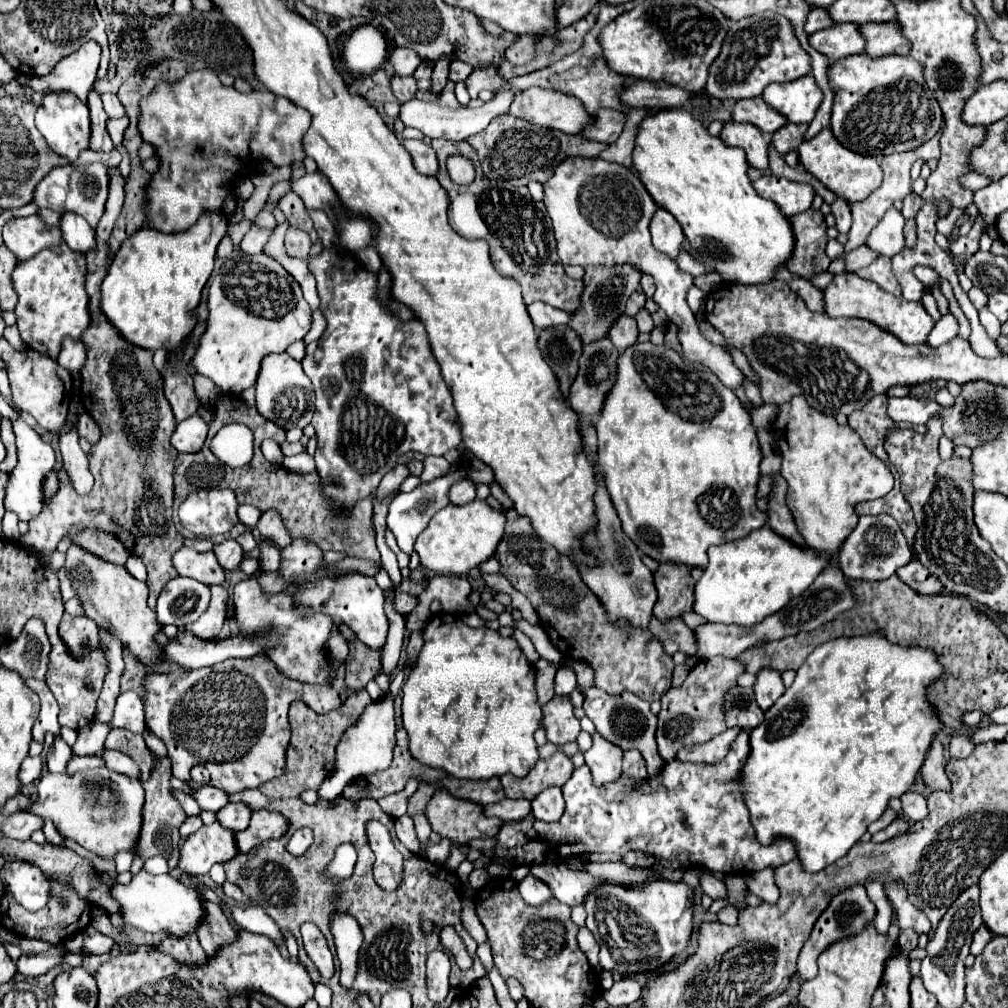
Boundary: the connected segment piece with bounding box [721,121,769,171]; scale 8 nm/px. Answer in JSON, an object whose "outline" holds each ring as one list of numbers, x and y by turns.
{"outline":[[725,123,723,131,721,131,721,141,729,147,739,147,745,151,747,163,759,171,767,171,769,169,769,161,767,161,767,149,769,143,763,137,761,131,757,131,757,127,747,125,747,123]]}

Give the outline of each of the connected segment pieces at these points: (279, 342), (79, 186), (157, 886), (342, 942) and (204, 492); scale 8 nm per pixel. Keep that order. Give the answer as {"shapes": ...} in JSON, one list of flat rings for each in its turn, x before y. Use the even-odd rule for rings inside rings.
{"shapes":[[[239,255,223,263,209,287,209,319,207,331,201,337,201,345,193,357,193,365,199,375,209,377,225,393,241,393,253,387,261,369,263,357,277,351,283,353,291,343,303,339,311,329,311,307,303,299,299,283,271,257,267,255]],[[85,149,81,153,81,157,65,167,55,167,37,187,35,191,35,203,39,207,49,207,55,209,59,213,65,211,73,211,81,217,87,219,87,223,95,229,99,219,103,217,105,211,105,201,109,195,109,187,107,187,107,173,109,169,115,169,121,161,121,155,117,151,109,151,109,153,95,153,91,149],[69,179,71,179,71,189,69,189]],[[141,869,131,883,113,885,113,897,121,903,123,923,149,931,149,933,165,933,169,937,187,937,197,931,197,927,205,919,203,899,195,889,187,889,171,875,151,875]],[[333,911,329,917,329,929,337,947,337,959,341,965,341,985,351,989,357,975,359,947,363,943,363,933,357,919,343,911]],[[197,489,181,503,179,519,181,525,197,537,227,533,239,523,237,499,229,489]]]}

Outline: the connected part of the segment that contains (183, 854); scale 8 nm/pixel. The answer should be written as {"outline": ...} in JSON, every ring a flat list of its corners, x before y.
{"outline":[[217,821,213,825,203,825,199,831,189,835,179,849,179,869,189,875,205,875,215,863,225,863,237,855,237,845,233,843,235,835,225,831]]}

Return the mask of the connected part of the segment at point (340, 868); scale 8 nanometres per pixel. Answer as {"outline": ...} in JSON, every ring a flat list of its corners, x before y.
{"outline":[[343,843,341,847,337,847,333,863,329,863,325,867,325,879,347,879,353,875,353,867,355,867,355,847,351,843]]}

